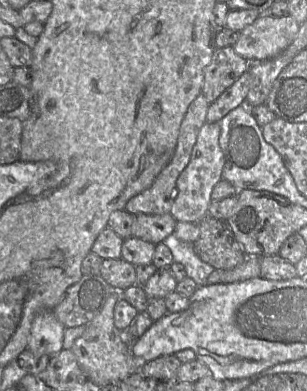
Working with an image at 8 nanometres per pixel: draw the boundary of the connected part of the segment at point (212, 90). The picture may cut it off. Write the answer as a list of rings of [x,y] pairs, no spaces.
[[[233,47],[216,48],[212,61],[204,70],[202,94],[209,104],[231,87],[245,72],[250,62],[239,56]]]

